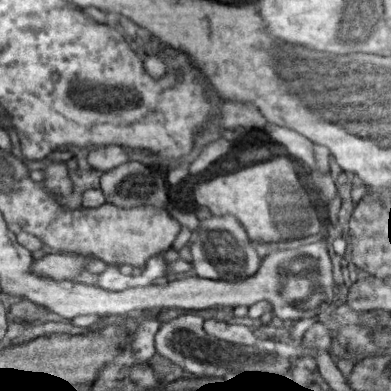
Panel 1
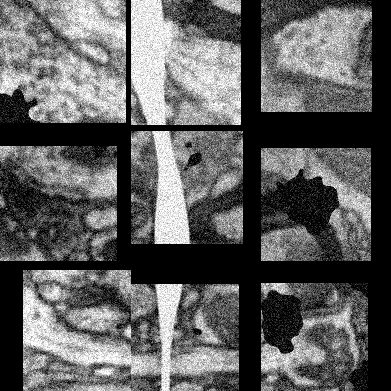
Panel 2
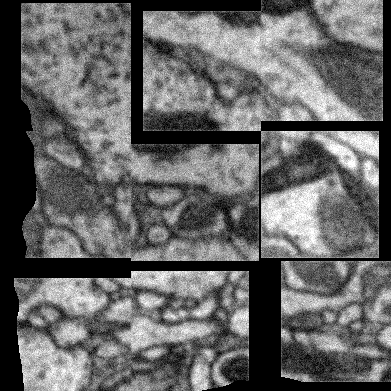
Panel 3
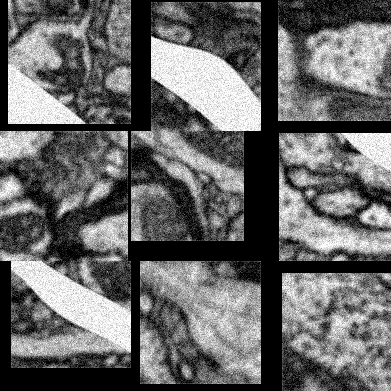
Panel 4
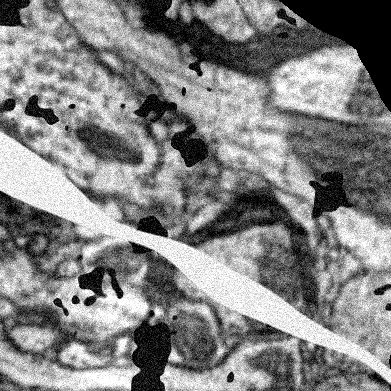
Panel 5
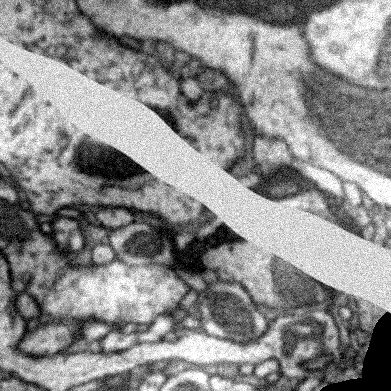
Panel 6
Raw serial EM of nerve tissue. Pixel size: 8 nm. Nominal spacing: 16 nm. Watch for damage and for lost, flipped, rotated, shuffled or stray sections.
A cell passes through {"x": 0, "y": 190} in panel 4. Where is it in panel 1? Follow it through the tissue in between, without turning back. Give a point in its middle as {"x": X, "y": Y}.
{"x": 103, "y": 160}

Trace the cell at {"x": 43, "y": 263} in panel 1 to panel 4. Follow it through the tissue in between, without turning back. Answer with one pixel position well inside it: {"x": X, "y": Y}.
{"x": 341, "y": 204}

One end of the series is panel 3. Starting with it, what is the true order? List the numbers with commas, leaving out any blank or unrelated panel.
3, 6, 1, 5, 2, 4

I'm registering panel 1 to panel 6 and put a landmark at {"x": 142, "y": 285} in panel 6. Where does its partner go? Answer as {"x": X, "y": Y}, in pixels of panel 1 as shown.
{"x": 135, "y": 227}

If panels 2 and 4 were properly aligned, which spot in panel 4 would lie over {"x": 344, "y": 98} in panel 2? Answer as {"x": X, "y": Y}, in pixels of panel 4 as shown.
{"x": 365, "y": 105}

